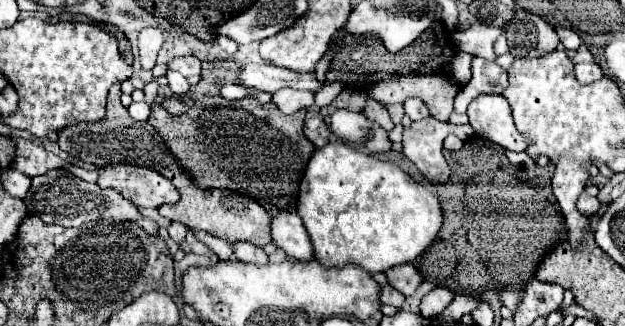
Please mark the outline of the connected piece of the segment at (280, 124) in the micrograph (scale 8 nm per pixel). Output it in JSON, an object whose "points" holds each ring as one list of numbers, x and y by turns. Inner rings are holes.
{"points":[[233,59,203,63,201,81,189,93,189,97,195,99,189,113,173,117,157,99,151,107,149,123,157,127,171,153,201,187,229,187,239,191,259,201,271,217,281,211,295,211,299,181,315,151,315,145,303,135,305,109,283,115,275,103,267,107,255,97,225,101,219,93,219,85,225,85,227,79,231,81,231,73,225,77,227,73,217,69,241,69,241,63]]}

